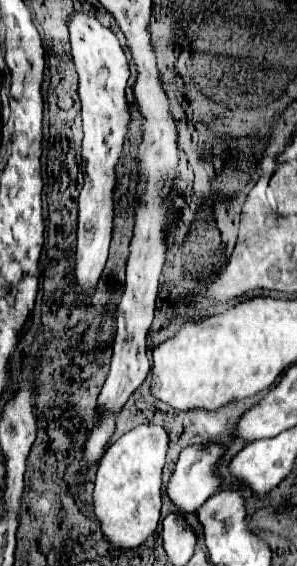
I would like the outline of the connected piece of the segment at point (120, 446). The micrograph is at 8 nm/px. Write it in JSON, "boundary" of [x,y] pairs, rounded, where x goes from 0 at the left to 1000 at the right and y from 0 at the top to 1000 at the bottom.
{"boundary":[[[478,749],[411,767],[343,806],[310,887],[343,947],[384,972],[451,972],[519,943],[545,894],[545,827],[559,792],[559,760],[545,753]]]}

